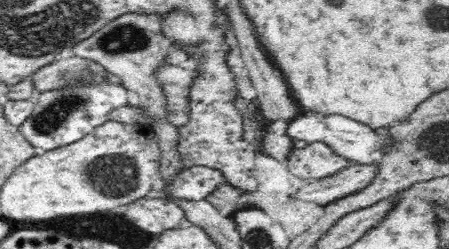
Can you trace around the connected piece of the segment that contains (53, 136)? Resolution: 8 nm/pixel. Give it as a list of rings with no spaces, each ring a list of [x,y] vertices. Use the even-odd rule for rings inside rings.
[[[89,72],[73,84],[37,93],[32,115],[18,126],[19,130],[31,146],[46,151],[77,142],[81,137],[91,133],[96,126],[111,120],[109,114],[113,110],[128,104],[127,91],[119,79],[110,73]],[[97,75],[99,78],[96,78]]]

